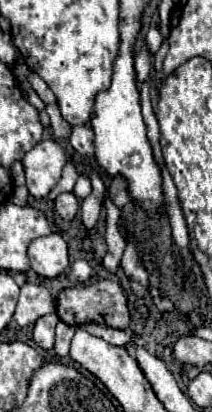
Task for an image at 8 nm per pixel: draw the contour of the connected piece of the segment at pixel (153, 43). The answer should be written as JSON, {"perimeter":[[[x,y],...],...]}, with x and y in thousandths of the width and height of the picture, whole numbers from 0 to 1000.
{"perimeter":[[[708,63],[698,83],[689,83],[689,107],[708,117],[708,131],[736,131],[745,126],[745,117],[764,107],[764,78],[755,78],[745,63]]]}

